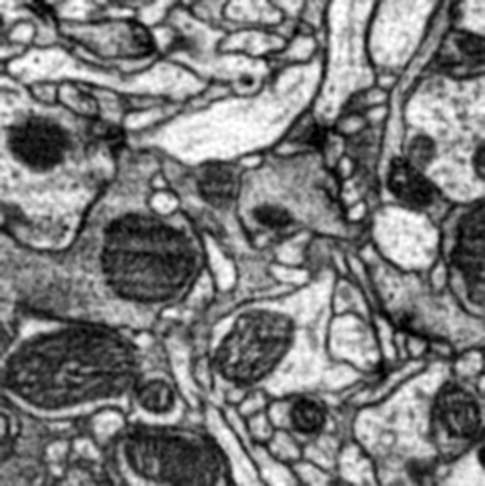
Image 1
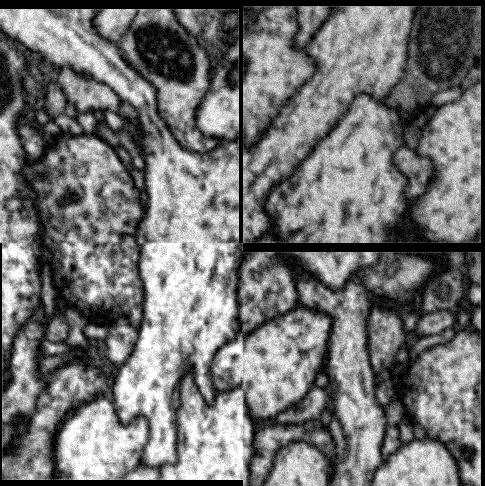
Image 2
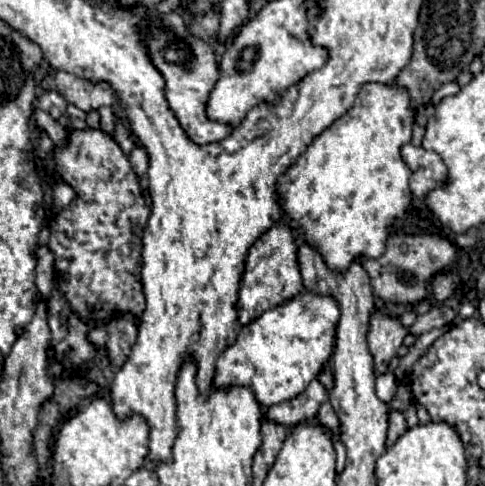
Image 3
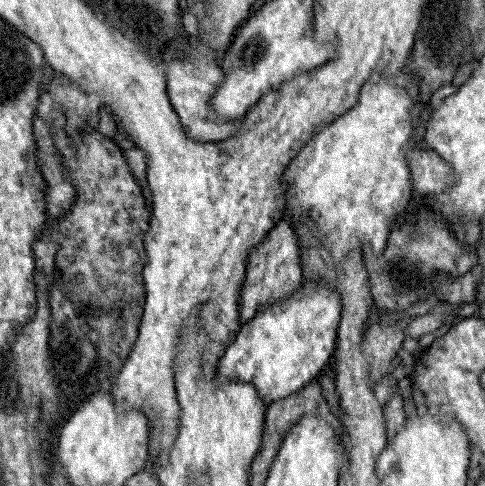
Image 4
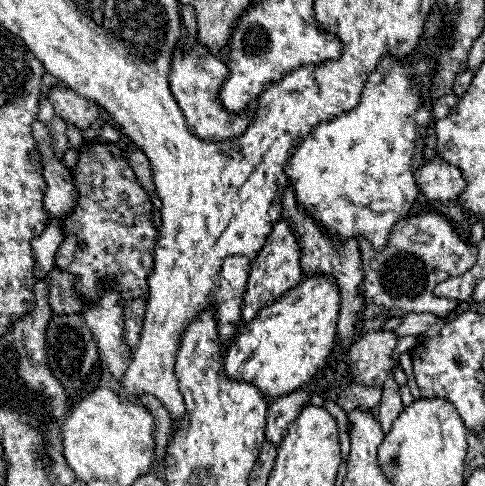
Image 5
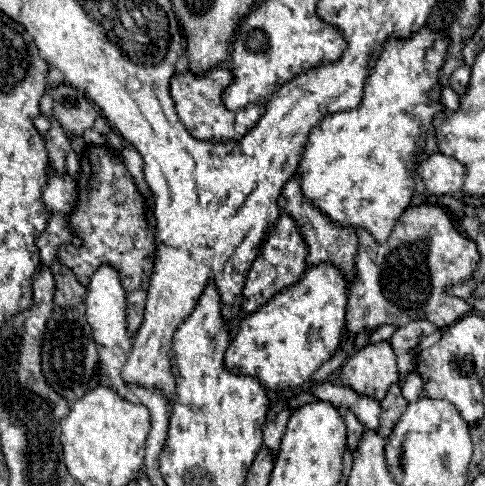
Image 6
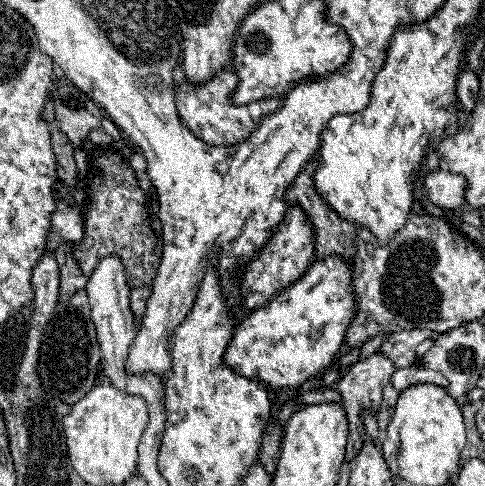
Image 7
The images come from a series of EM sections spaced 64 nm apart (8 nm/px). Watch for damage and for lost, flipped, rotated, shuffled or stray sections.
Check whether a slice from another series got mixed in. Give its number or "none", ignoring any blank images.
1

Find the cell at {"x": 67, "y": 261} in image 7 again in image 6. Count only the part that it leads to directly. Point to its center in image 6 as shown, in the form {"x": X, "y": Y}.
{"x": 67, "y": 291}

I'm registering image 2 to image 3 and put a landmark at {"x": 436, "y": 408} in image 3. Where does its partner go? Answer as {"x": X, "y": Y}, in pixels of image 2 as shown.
{"x": 432, "y": 417}

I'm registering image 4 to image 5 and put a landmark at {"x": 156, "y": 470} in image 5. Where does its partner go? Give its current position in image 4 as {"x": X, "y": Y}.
{"x": 150, "y": 470}

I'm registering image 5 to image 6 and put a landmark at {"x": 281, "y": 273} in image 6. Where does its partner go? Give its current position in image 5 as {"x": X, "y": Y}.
{"x": 279, "y": 275}

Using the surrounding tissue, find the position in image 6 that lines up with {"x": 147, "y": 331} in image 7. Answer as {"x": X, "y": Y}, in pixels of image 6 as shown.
{"x": 148, "y": 332}

